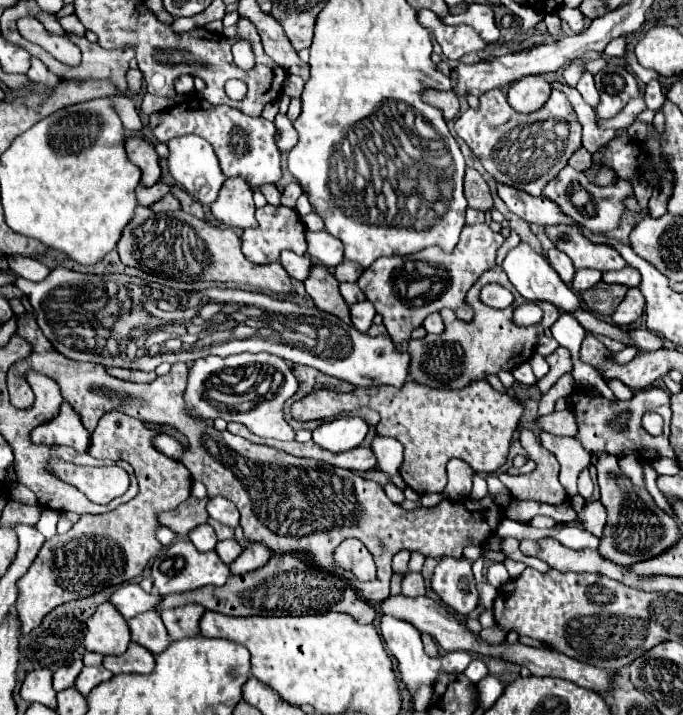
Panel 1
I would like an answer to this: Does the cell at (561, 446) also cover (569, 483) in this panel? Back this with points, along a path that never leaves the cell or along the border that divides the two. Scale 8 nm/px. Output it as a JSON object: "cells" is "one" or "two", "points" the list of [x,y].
{"cells":"one","points":[[574,465]]}

